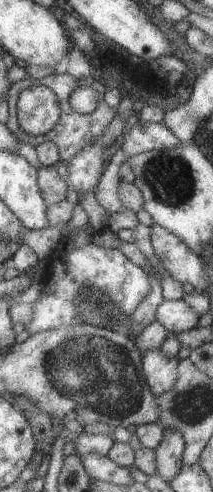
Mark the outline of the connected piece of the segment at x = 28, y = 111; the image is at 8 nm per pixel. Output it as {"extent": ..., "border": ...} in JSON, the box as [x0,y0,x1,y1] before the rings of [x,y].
{"extent":[18,84,61,136],"border":[[[41,84],[22,92],[18,102],[20,126],[33,136],[48,135],[61,118],[61,99],[57,92]]]}

